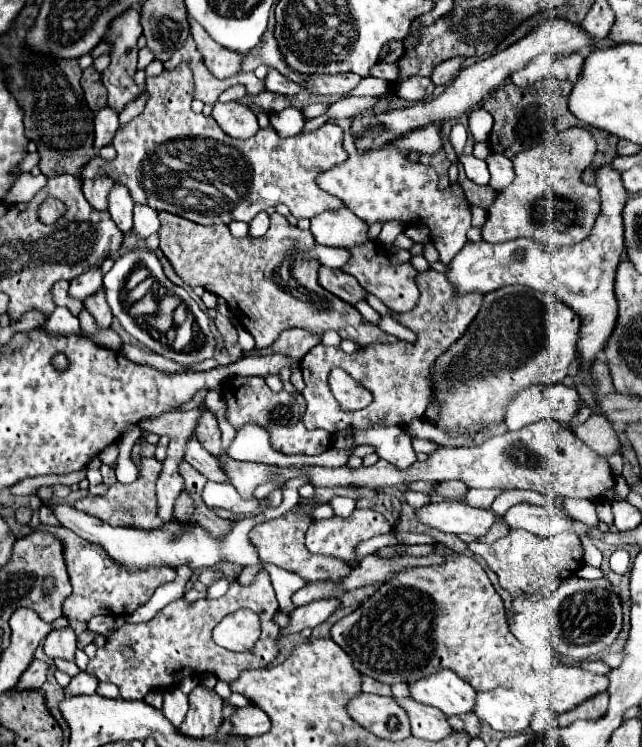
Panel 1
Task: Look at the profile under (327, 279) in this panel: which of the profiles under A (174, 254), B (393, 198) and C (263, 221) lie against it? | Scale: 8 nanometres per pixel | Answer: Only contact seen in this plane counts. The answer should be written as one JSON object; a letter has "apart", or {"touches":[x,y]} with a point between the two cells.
{"A":{"touches":[332,293]},"B":"apart","C":"apart"}

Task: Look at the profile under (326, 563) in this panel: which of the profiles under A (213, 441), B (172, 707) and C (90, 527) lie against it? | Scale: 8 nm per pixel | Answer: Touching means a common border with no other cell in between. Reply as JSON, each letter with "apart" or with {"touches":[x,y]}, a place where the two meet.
{"A":"apart","B":"apart","C":{"touches":[256,525]}}

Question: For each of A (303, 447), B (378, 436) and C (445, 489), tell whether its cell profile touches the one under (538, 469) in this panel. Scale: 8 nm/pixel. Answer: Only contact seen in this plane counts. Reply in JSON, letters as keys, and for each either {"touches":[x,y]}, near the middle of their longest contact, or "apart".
{"A":{"touches":[226,410]},"B":{"touches":[395,465]},"C":{"touches":[455,480]}}

